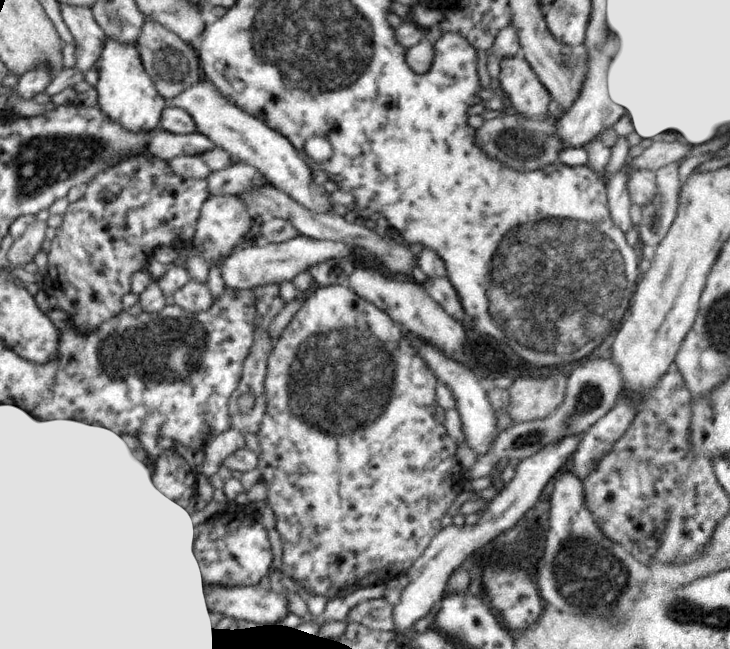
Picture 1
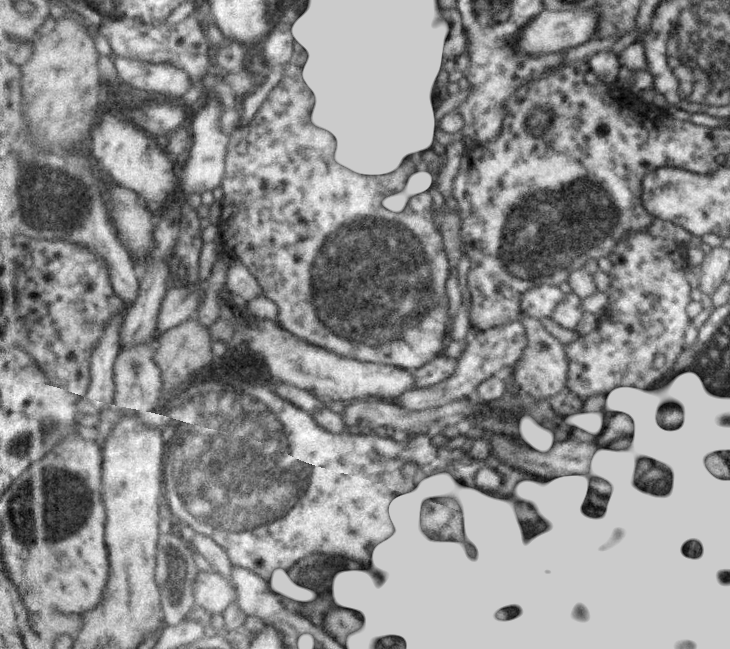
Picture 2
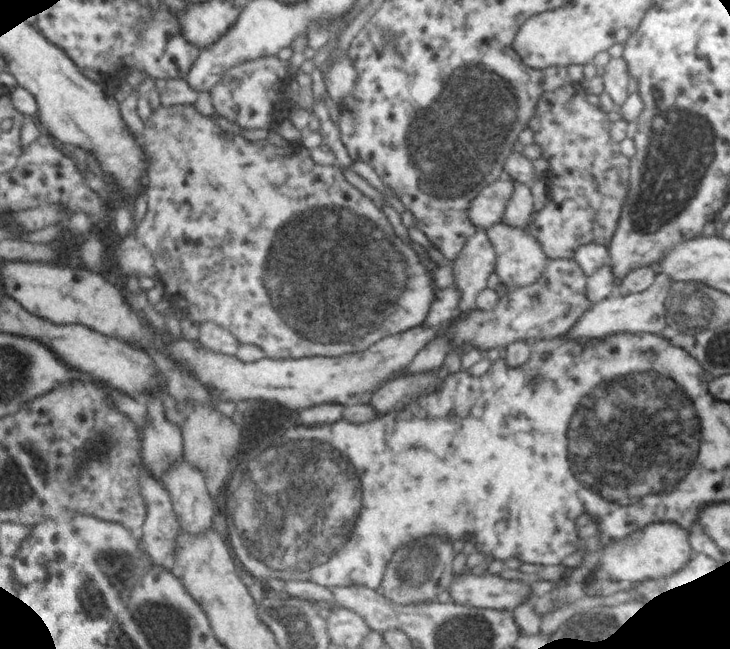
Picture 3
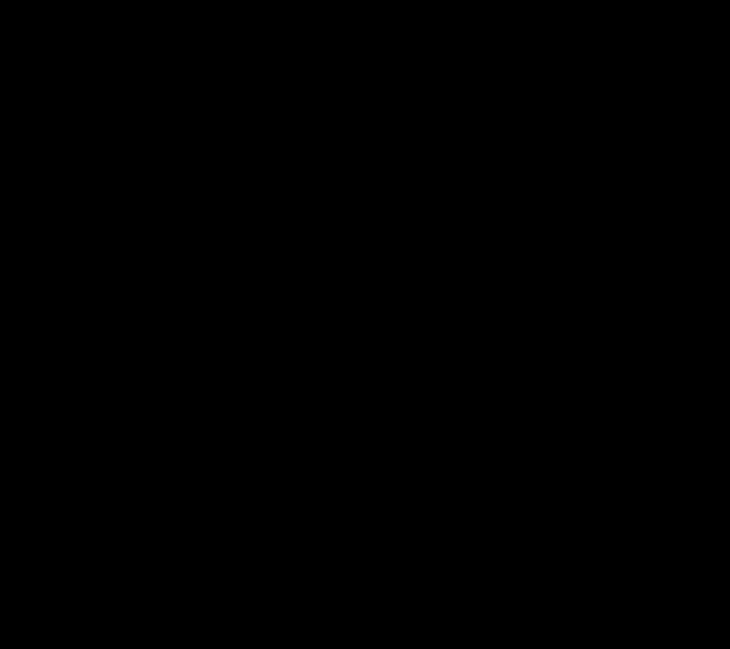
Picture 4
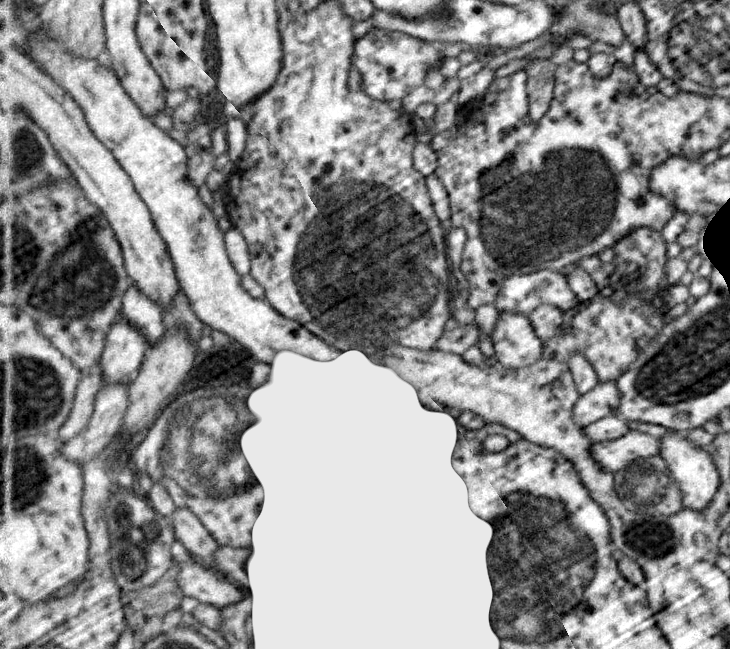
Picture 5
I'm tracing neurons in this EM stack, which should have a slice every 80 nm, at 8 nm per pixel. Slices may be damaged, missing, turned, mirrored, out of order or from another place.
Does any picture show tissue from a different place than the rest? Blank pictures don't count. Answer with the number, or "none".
none

